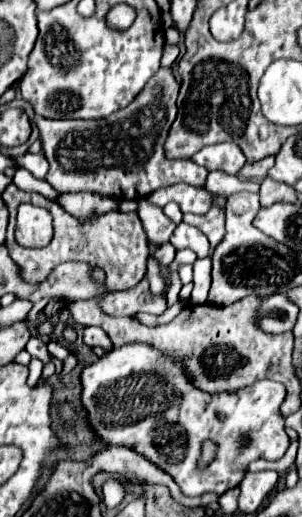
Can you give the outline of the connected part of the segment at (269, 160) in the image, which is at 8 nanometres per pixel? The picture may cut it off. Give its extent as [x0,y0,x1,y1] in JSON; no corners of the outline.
[239,157,275,181]

